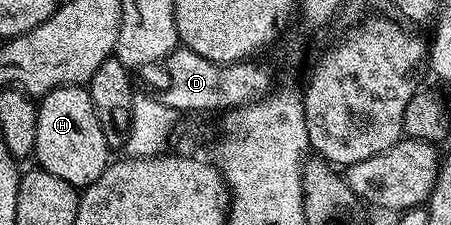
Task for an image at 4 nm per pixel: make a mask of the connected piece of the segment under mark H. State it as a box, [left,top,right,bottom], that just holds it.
[34,85,110,187]

